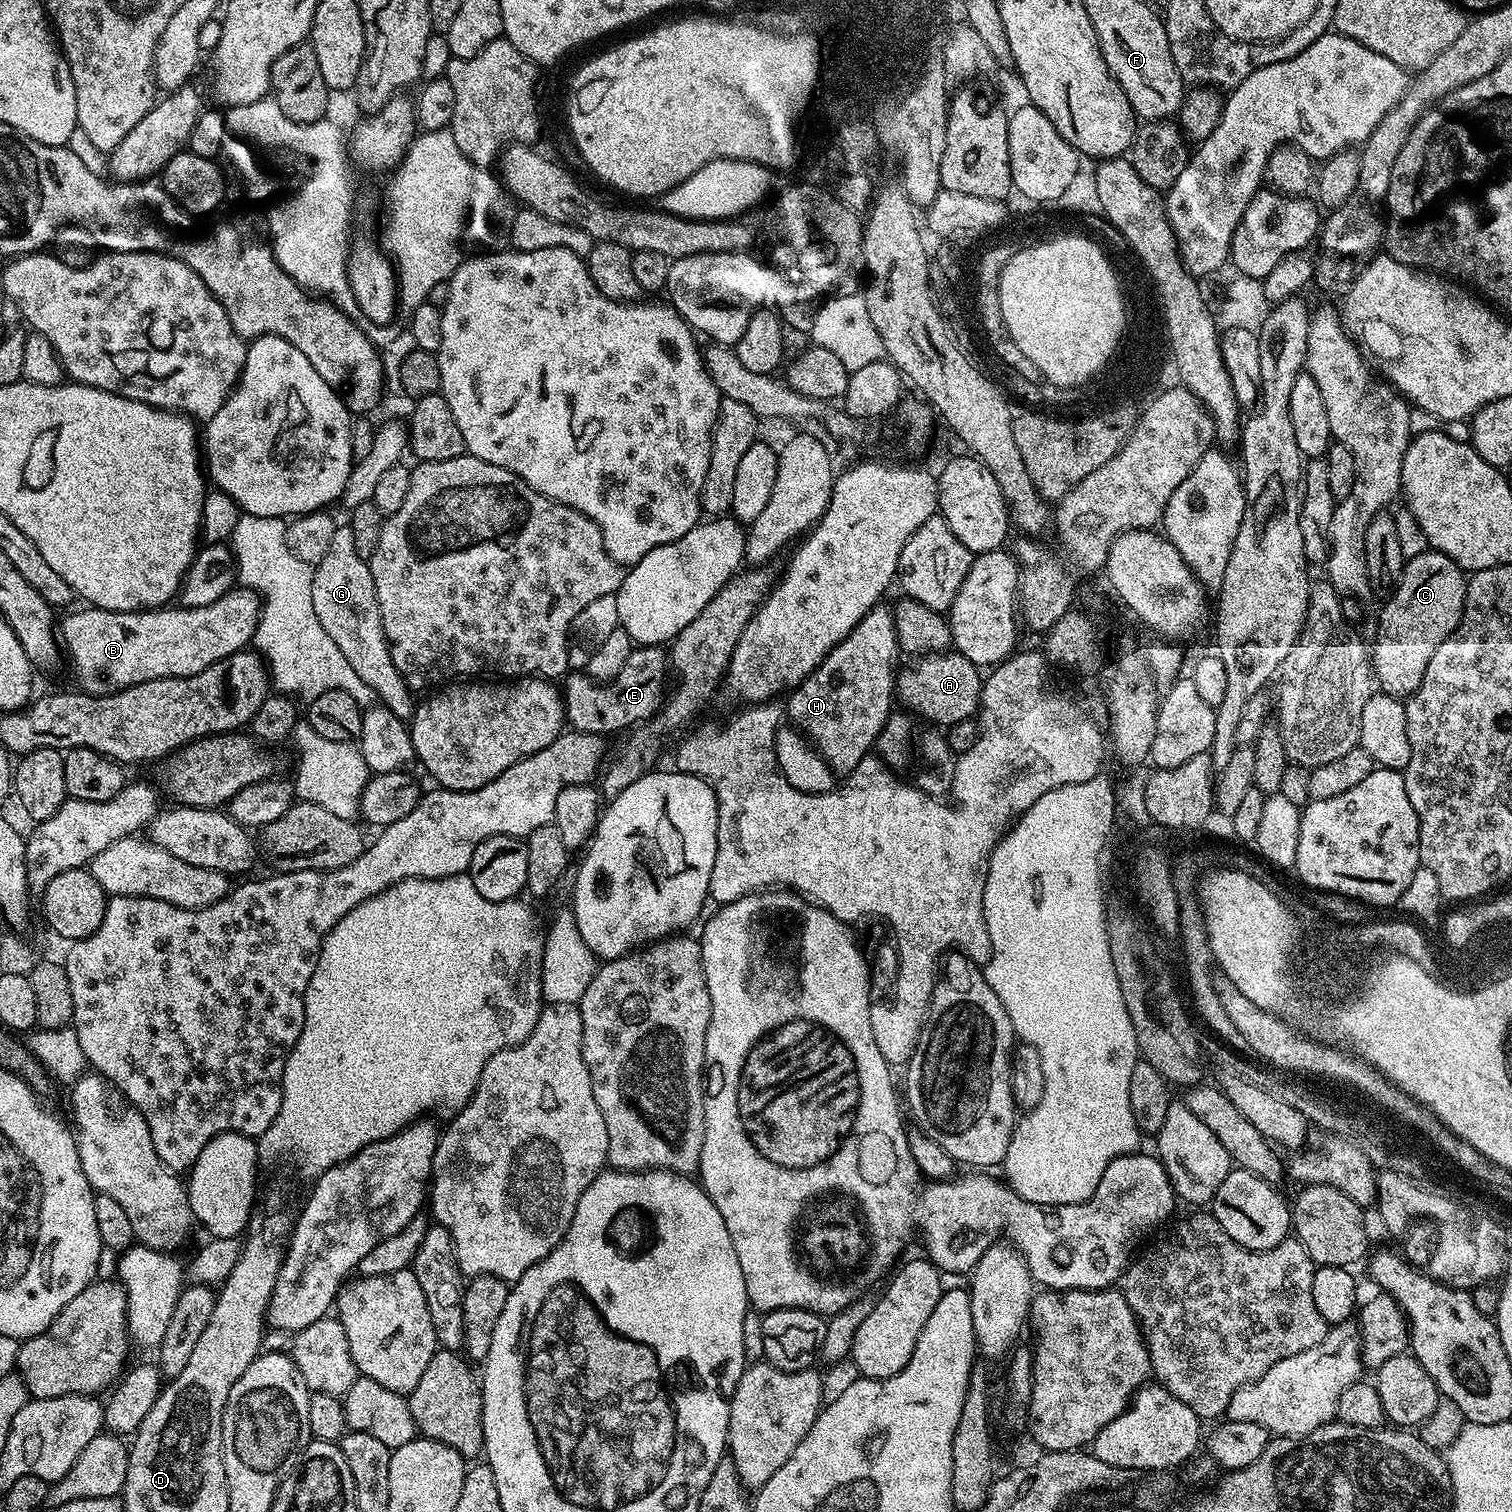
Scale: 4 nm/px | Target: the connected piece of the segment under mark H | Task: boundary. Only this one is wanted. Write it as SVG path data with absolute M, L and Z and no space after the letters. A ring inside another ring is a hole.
M877 606L787 697L786 716L810 741L837 777L847 778L875 749L876 739L894 712L896 659L902 656L891 607Z

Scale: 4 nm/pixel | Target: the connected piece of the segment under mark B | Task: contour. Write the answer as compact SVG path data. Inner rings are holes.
M243 586L233 588L210 606L197 608L165 606L139 612L111 612L105 608L84 606L81 607L81 612L76 612L65 620L63 617L59 621L58 636L62 641L67 663L68 660L72 663L72 672L80 683L77 685L91 695L108 696L112 692L121 692L135 684L158 678L193 676L214 666L214 662L247 649L253 643L261 607L260 597Z

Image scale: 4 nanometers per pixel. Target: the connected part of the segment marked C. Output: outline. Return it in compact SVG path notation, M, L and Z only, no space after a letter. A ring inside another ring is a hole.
M1429 550L1411 557L1405 563L1404 573L1396 583L1396 589L1385 599L1388 601L1376 624L1376 645L1370 648L1370 663L1379 691L1388 696L1408 698L1418 690L1422 674L1426 674L1426 666L1430 666L1430 658L1434 658L1434 650L1438 650L1438 646L1442 646L1442 642L1446 642L1446 638L1450 638L1450 634L1460 625L1467 589L1468 576L1464 569L1458 567L1446 554Z

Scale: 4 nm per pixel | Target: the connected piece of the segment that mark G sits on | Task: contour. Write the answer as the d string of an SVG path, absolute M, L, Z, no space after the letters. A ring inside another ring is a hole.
M337 526L334 530L334 539L330 542L330 550L326 550L326 558L315 565L312 573L312 593L314 614L318 614L322 630L326 630L326 634L330 634L330 638L337 643L338 650L346 654L346 660L350 666L354 666L358 678L370 686L383 707L389 708L395 716L411 717L414 692L402 678L398 666L394 666L386 630L382 626L374 578L370 574L368 561L361 558L354 546L351 527Z

